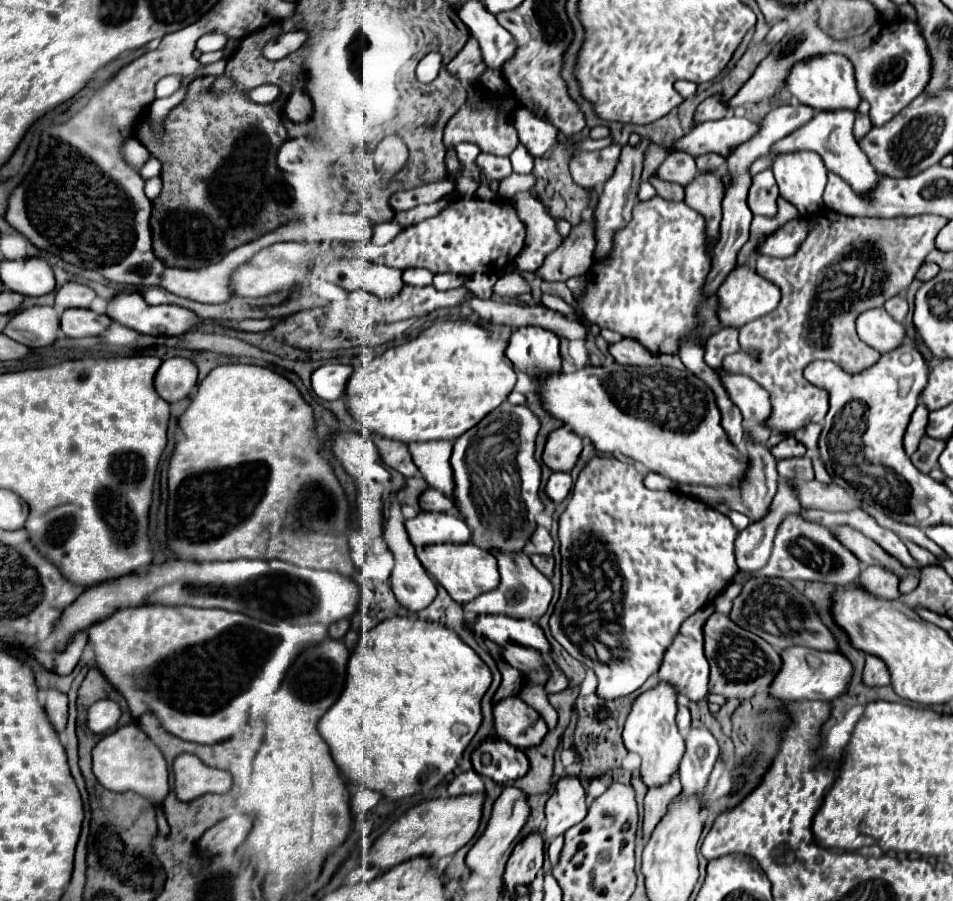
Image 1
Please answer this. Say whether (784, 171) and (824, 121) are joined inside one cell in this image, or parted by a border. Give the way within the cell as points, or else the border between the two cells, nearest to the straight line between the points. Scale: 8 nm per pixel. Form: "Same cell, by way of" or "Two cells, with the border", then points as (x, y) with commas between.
Two cells, with the border (770, 169), (772, 159), (777, 154), (810, 150), (822, 158), (829, 172)

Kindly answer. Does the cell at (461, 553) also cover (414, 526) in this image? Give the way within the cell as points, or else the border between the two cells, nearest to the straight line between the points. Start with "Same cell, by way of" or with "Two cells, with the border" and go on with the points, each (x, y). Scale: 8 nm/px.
Two cells, with the border (416, 551), (422, 550), (423, 548), (425, 548), (425, 546), (448, 543), (466, 544), (472, 541)

